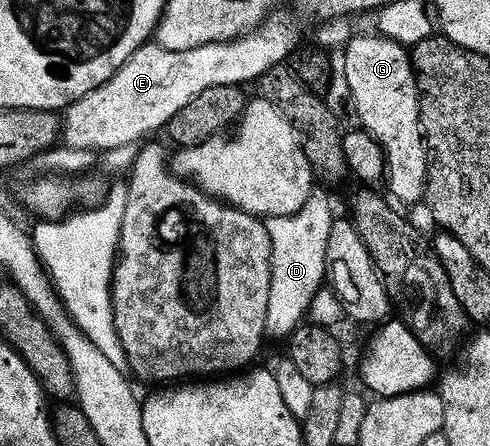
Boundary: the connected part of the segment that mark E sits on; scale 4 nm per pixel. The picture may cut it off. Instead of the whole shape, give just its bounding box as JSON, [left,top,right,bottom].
[63,17,297,153]

